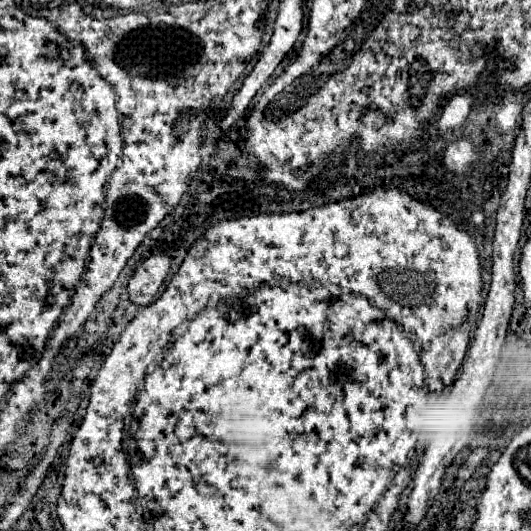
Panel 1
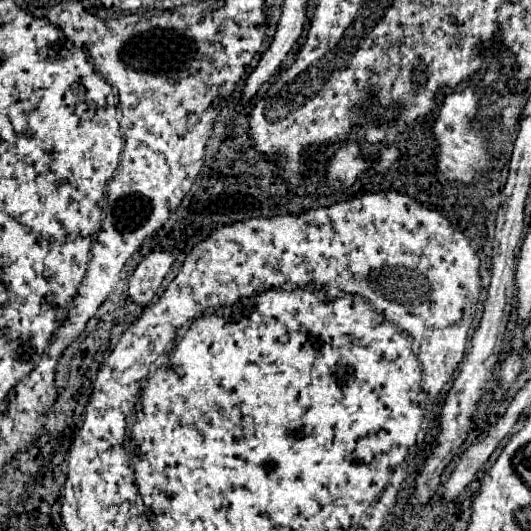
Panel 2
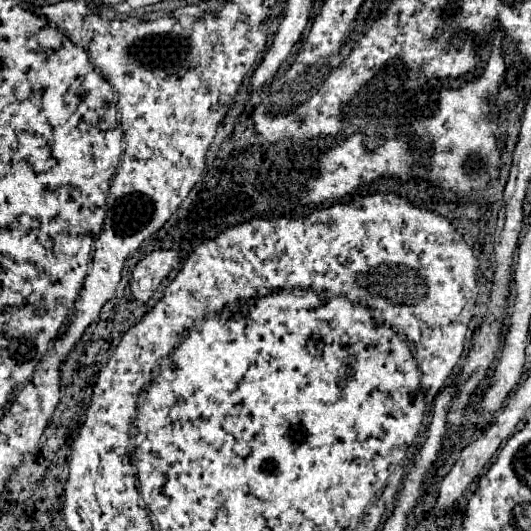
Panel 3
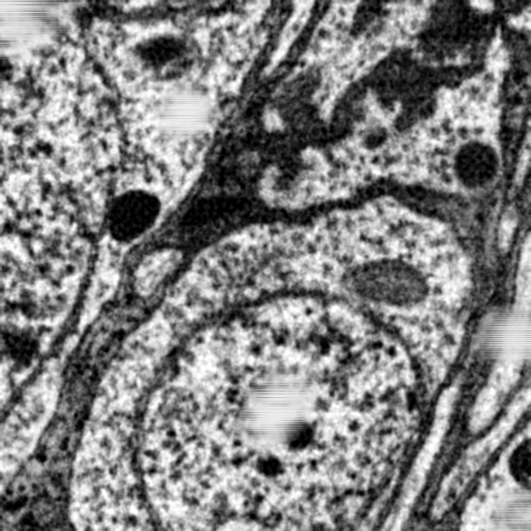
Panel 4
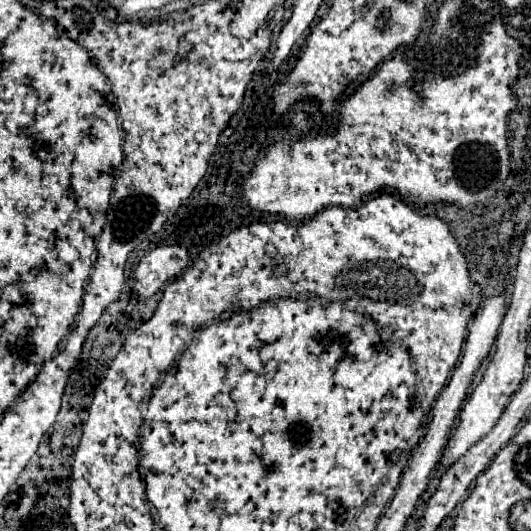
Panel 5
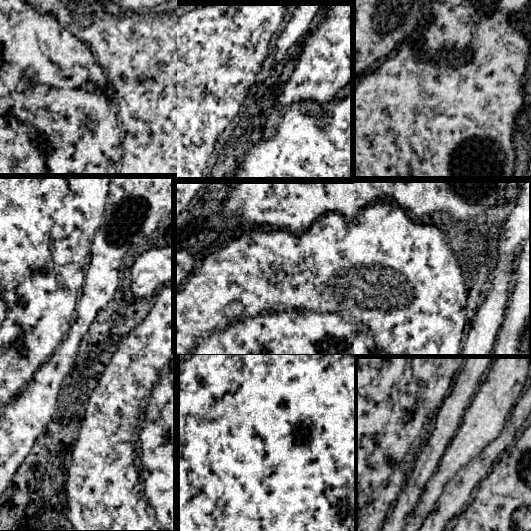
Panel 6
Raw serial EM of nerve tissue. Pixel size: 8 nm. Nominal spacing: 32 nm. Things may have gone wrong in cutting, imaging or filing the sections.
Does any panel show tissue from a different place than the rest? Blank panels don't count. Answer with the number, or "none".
none

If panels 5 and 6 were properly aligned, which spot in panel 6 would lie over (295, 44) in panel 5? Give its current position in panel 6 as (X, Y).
(290, 49)

